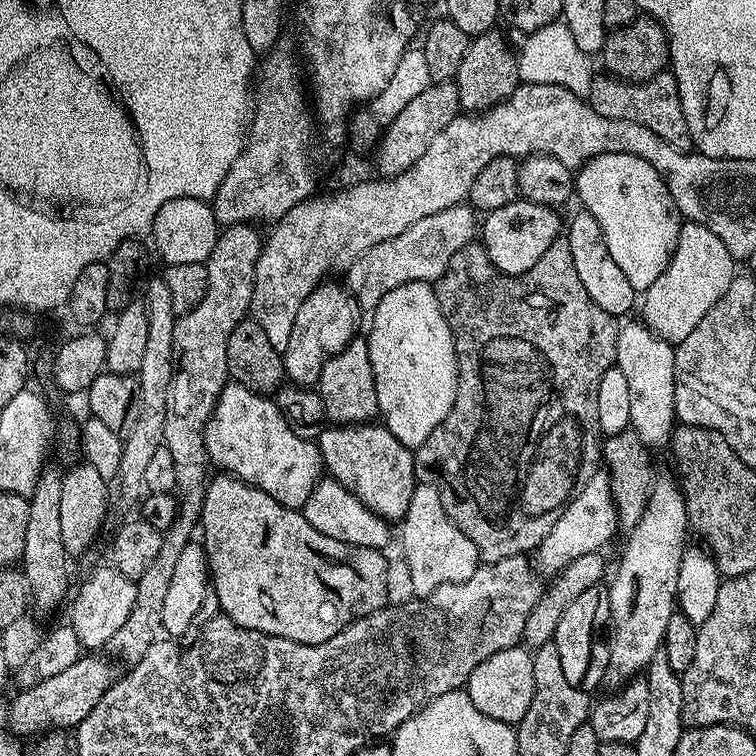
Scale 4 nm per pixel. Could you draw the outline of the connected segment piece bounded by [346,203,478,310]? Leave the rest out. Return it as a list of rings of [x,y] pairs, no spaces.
[[[467,203],[455,204],[453,208],[430,214],[430,218],[422,218],[422,222],[414,222],[414,226],[402,230],[398,238],[386,238],[386,242],[370,246],[370,250],[346,270],[348,291],[360,303],[361,309],[371,310],[390,294],[390,290],[398,290],[398,286],[406,286],[406,282],[435,282],[446,266],[450,266],[450,258],[454,258],[462,246],[477,239],[478,216],[476,220],[475,215],[477,213]]]

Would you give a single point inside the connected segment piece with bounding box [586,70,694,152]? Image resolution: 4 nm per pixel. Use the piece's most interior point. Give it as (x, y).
(655, 102)

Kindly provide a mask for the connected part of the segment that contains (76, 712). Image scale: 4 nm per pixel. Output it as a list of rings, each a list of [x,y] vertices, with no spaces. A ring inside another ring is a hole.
[[[104,654],[81,655],[80,660],[62,670],[62,674],[54,674],[54,678],[46,678],[34,686],[17,691],[8,708],[7,727],[20,738],[32,736],[35,732],[44,734],[49,730],[64,730],[60,728],[75,729],[118,679],[118,671],[111,664],[113,661],[107,655],[100,655]]]

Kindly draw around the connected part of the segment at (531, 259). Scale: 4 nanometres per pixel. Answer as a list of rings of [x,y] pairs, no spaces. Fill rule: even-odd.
[[[523,198],[510,202],[510,206],[502,206],[502,210],[494,210],[493,212],[487,213],[482,220],[482,243],[485,250],[488,252],[488,256],[494,262],[494,266],[497,268],[497,270],[510,274],[511,276],[517,276],[526,270],[530,270],[530,266],[534,266],[534,262],[538,262],[538,258],[542,258],[542,254],[546,254],[546,250],[550,250],[552,243],[561,235],[562,220],[560,224],[560,215],[561,213],[555,208],[547,208],[546,206],[535,204],[534,202],[530,202],[529,200],[525,200]]]

